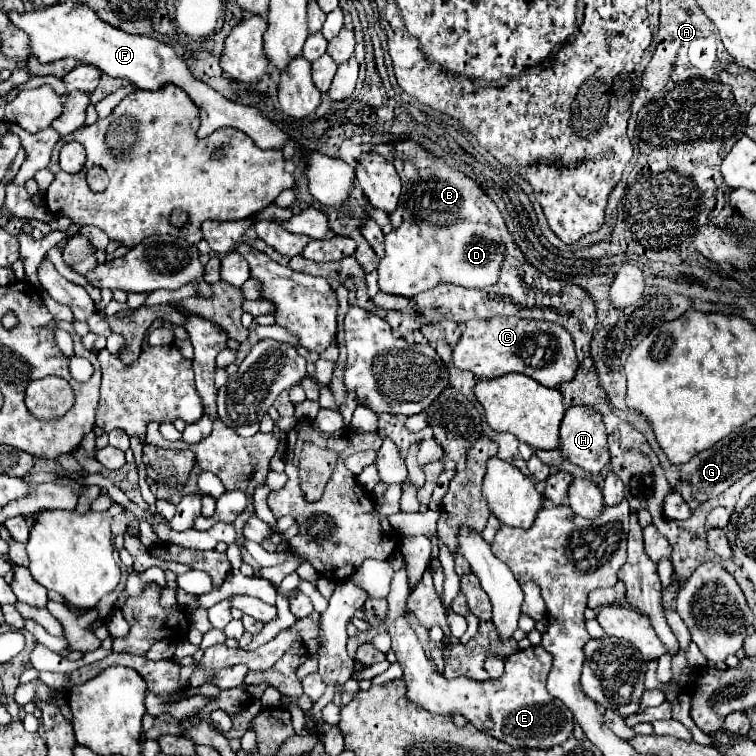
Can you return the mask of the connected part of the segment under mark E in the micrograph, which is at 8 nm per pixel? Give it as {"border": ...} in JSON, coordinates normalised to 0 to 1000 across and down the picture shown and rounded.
{"border":[[[530,753],[530,755],[525,755],[525,758],[520,761],[520,769],[517,769],[517,782],[515,782],[515,816],[512,816],[509,821],[501,821],[501,819],[496,819],[493,813],[488,813],[485,808],[483,808],[483,813],[485,813],[485,819],[488,819],[491,827],[504,827],[504,824],[507,824],[507,827],[512,829],[512,835],[515,835],[515,840],[517,840],[517,848],[520,848],[520,864],[522,864],[522,869],[525,869],[525,874],[528,874],[528,880],[530,880],[530,885],[533,885],[533,901],[536,901],[536,906],[538,906],[538,917],[536,917],[536,919],[538,919],[538,925],[541,925],[544,930],[549,930],[549,933],[554,933],[554,935],[570,940],[570,943],[581,943],[581,946],[602,946],[602,943],[607,943],[607,946],[612,946],[618,954],[623,954],[631,964],[636,964],[636,967],[647,970],[649,975],[655,975],[655,978],[660,978],[660,980],[676,985],[679,991],[689,991],[689,988],[700,988],[700,991],[729,991],[729,988],[742,985],[745,980],[750,980],[750,978],[755,975],[755,970],[758,970],[758,959],[761,959],[761,954],[758,954],[758,943],[745,933],[745,927],[729,922],[726,914],[724,914],[724,909],[721,909],[724,893],[726,893],[726,888],[729,888],[729,882],[731,882],[731,869],[729,869],[729,866],[726,866],[716,853],[713,853],[713,856],[689,858],[689,861],[673,866],[673,869],[668,872],[668,890],[665,890],[660,898],[649,898],[649,901],[639,901],[639,903],[634,903],[634,901],[620,901],[618,896],[610,896],[610,898],[589,898],[583,890],[578,890],[578,888],[573,885],[570,874],[565,872],[565,866],[562,866],[560,858],[557,858],[557,851],[554,851],[549,835],[541,829],[541,824],[538,824],[538,819],[536,819],[536,792],[538,792],[538,787],[541,787],[541,782],[544,782],[544,779],[541,779],[541,774],[538,774],[538,758],[536,758],[536,753]]]}

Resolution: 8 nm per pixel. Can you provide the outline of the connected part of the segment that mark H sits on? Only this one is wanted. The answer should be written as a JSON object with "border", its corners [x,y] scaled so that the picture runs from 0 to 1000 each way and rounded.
{"border":[[[755,538],[750,541],[745,557],[742,557],[742,586],[739,586],[739,599],[745,607],[750,607],[753,612],[769,618],[771,623],[776,623],[779,628],[792,628],[803,612],[806,612],[806,594],[803,594],[803,570],[798,565],[795,549],[787,546],[784,541],[774,541],[774,538]]]}

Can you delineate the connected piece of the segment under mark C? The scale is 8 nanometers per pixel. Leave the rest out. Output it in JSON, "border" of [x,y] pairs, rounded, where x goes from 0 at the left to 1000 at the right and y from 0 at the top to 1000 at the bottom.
{"border":[[[652,419],[636,425],[618,425],[612,443],[599,459],[599,483],[623,491],[634,501],[655,501],[668,493],[692,493],[721,512],[737,512],[742,504],[758,501],[763,491],[763,472],[758,448],[737,427],[700,425],[687,419]]]}

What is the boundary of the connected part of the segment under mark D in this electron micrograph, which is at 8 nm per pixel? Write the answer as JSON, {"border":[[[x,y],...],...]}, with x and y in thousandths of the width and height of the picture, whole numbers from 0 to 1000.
{"border":[[[557,292],[557,298],[536,295],[509,311],[509,340],[499,356],[501,382],[515,390],[544,396],[575,380],[581,372],[612,380],[644,380],[657,374],[665,335],[660,306],[639,295],[610,292],[597,300],[575,300],[565,292]]]}

